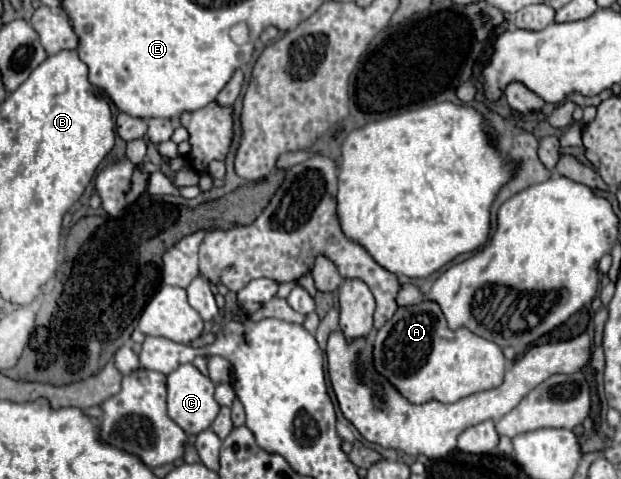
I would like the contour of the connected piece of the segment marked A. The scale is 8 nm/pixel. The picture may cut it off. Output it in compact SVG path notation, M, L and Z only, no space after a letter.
M424 300L420 304L400 306L378 330L374 340L374 366L412 404L430 400L448 404L480 390L498 388L504 380L506 358L498 344L468 328L450 330L440 306L432 300Z

